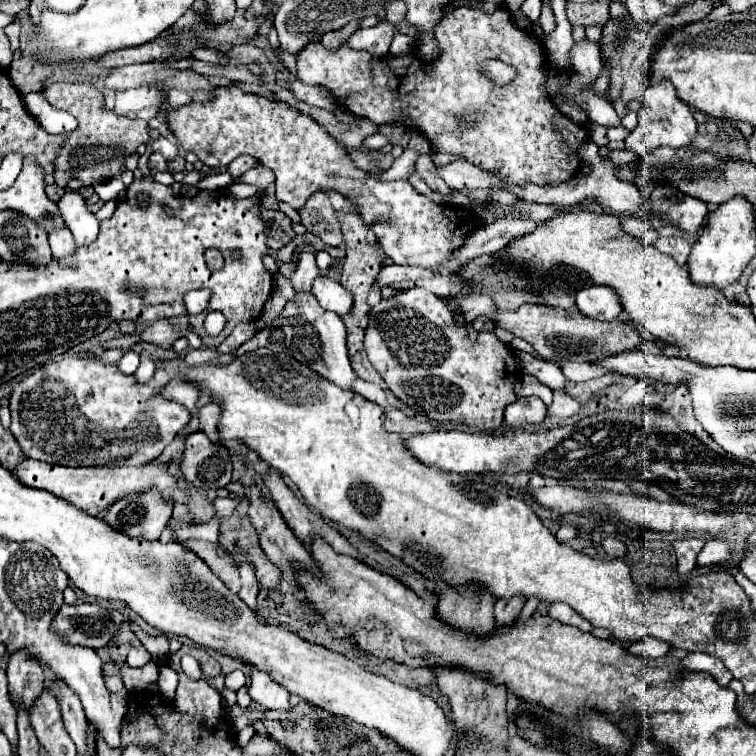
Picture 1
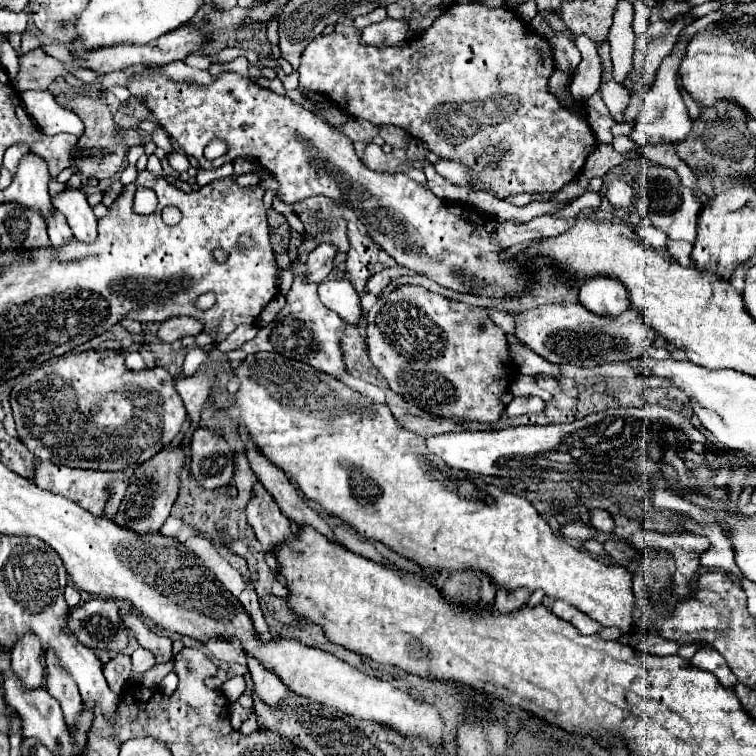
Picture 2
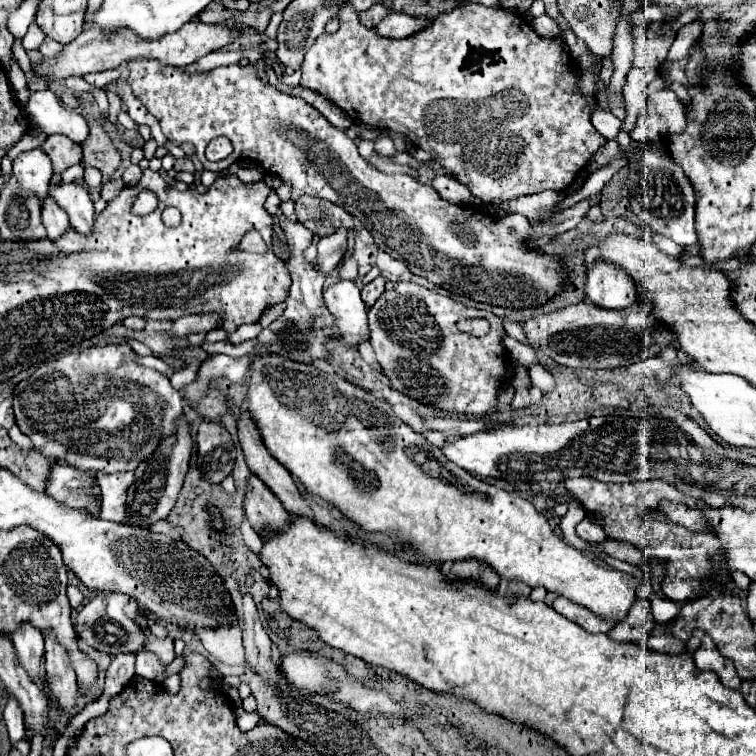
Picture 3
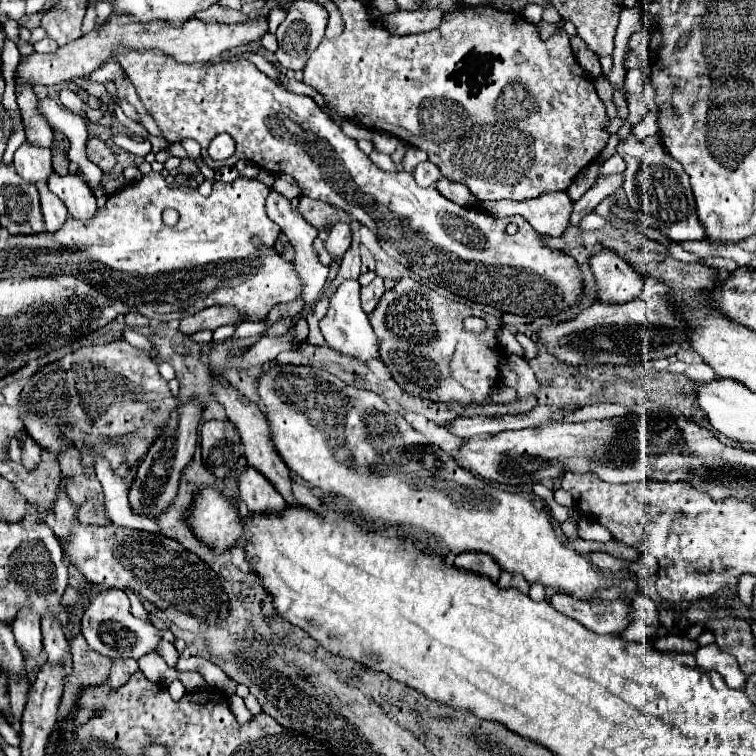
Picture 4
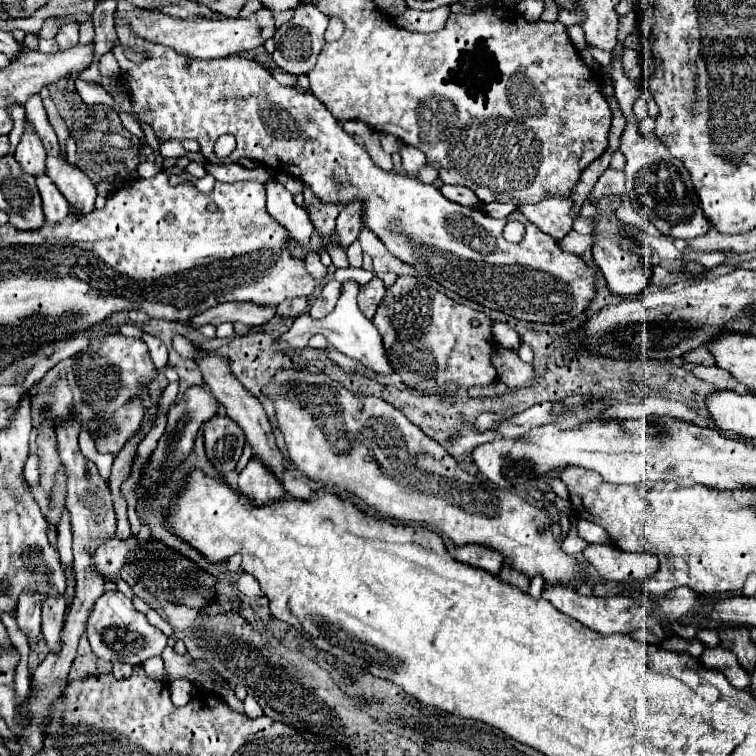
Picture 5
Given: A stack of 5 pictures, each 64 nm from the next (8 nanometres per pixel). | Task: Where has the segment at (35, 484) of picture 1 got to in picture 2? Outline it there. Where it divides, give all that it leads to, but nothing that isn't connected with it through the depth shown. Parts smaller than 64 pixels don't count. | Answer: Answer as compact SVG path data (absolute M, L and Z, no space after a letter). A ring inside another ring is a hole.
M50 460L46 462L38 462L36 470L34 470L34 484L52 492L52 494L60 494L72 502L76 502L78 506L82 506L84 510L88 510L92 516L102 516L104 504L108 500L108 482L114 478L126 478L126 472L98 472L98 470L80 470L80 468L68 468L62 464L54 464Z

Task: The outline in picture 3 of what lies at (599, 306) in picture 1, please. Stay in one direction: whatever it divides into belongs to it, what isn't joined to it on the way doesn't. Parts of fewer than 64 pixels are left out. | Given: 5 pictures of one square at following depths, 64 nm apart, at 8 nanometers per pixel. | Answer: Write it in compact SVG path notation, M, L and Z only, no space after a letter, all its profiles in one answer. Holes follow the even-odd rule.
M596 260L588 270L586 296L594 306L622 310L636 300L638 288L634 280L622 268L618 268L618 264Z

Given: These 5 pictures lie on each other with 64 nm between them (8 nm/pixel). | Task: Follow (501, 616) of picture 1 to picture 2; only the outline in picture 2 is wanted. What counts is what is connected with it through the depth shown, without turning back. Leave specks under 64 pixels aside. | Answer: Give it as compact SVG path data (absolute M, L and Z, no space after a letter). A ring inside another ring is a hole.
M518 588L518 590L498 590L496 594L496 608L500 612L514 612L520 606L524 606L530 598L530 592L526 588Z

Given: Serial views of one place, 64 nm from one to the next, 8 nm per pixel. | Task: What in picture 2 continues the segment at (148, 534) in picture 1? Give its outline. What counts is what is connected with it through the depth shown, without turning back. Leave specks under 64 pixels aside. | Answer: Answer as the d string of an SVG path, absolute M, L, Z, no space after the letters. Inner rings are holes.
M172 442L162 452L158 452L154 458L140 464L136 468L136 478L144 480L144 482L132 482L128 486L128 492L120 504L120 510L114 516L114 522L118 522L124 528L130 528L134 532L142 532L142 534L158 532L158 528L170 516L170 508L176 502L184 462L186 462L186 454L184 454L182 444Z

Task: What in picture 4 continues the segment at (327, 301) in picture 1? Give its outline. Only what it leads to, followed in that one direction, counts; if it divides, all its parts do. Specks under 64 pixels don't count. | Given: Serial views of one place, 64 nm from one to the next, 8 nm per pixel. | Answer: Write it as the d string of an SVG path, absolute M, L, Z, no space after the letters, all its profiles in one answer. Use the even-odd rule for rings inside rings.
M344 280L338 286L336 294L330 300L328 314L324 316L324 320L320 320L320 332L324 334L326 344L342 354L354 356L354 358L362 360L364 364L368 364L370 360L380 360L378 338L368 322L368 316L360 308L360 284L358 284L358 280Z

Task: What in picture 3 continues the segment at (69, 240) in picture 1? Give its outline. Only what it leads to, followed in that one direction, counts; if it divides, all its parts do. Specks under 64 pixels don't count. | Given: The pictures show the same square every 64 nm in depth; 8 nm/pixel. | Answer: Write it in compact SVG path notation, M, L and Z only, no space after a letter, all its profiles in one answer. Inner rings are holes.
M46 196L42 200L42 222L48 230L50 240L60 238L64 234L64 230L70 226L68 224L68 214L50 196Z

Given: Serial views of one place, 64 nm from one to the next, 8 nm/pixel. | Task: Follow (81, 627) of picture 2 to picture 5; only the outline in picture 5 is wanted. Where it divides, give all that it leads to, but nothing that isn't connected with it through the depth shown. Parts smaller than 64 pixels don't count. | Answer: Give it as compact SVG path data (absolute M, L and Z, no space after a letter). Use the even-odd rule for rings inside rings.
M118 590L106 592L96 600L94 610L88 618L86 634L90 640L92 652L98 658L102 658L106 662L122 662L122 664L132 664L132 666L140 666L144 660L148 660L152 656L160 656L168 642L168 638L162 634L162 630L148 624L146 616L142 612L134 610L132 600L126 598Z

